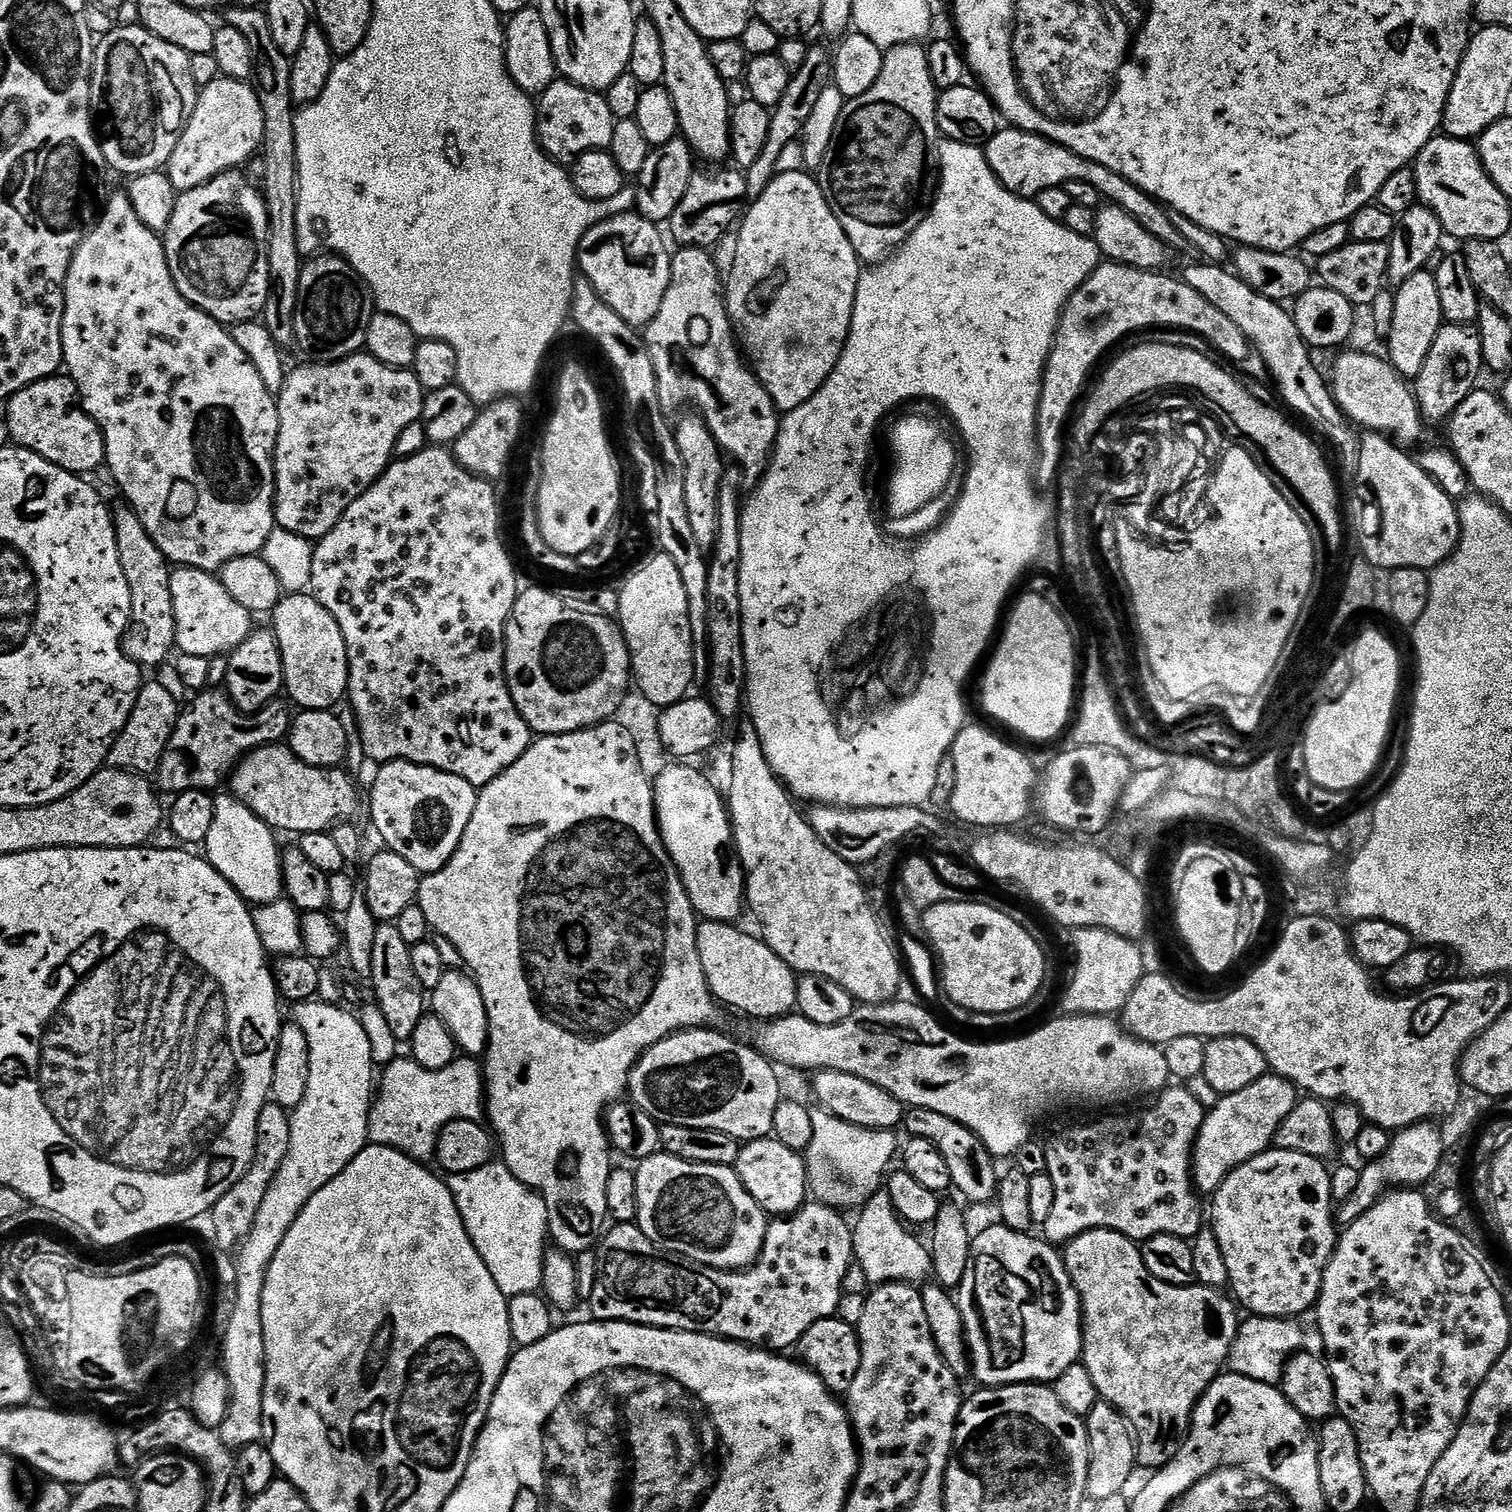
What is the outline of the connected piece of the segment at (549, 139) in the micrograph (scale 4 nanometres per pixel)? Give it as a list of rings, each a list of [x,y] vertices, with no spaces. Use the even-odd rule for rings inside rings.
[[[557,78],[547,90],[539,93],[536,134],[544,151],[553,158],[580,158],[586,152],[611,149],[616,122],[615,114],[601,93],[586,90],[569,80]]]

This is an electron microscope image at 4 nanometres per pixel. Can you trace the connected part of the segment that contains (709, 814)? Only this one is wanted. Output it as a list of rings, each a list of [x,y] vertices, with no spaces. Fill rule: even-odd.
[[[672,762],[669,768],[664,768],[660,772],[660,777],[655,777],[652,793],[656,799],[656,822],[660,826],[660,837],[664,840],[666,850],[670,854],[670,858],[674,862],[674,866],[678,870],[678,874],[682,878],[682,882],[688,891],[688,897],[692,903],[692,909],[695,910],[697,917],[705,920],[722,920],[725,922],[739,921],[740,911],[746,908],[746,889],[744,887],[744,869],[740,866],[739,859],[734,858],[733,838],[732,838],[732,822],[728,818],[728,810],[726,807],[725,797],[699,772],[696,768],[691,768],[688,762]]]

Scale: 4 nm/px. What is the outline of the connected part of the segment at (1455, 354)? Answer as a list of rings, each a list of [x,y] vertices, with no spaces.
[[[1445,323],[1434,338],[1434,346],[1430,346],[1430,354],[1426,354],[1422,370],[1414,378],[1416,404],[1420,407],[1421,417],[1428,422],[1447,421],[1477,387],[1476,379],[1483,368],[1482,342],[1475,327],[1471,324]]]

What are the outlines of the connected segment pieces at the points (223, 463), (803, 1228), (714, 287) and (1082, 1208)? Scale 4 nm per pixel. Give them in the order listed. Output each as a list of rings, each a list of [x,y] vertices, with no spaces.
[[[116,192],[107,197],[98,219],[87,233],[70,264],[68,277],[64,283],[64,317],[62,318],[63,367],[67,375],[76,384],[76,395],[84,413],[100,428],[104,439],[104,458],[106,468],[112,471],[120,492],[127,503],[142,518],[142,526],[154,538],[158,550],[168,560],[169,565],[182,568],[197,568],[203,572],[219,573],[230,558],[242,558],[263,553],[266,538],[278,527],[276,523],[276,439],[278,438],[278,410],[276,396],[262,383],[258,370],[242,354],[238,342],[234,342],[231,331],[210,314],[194,306],[178,290],[170,274],[166,250],[161,233],[150,230],[134,214],[130,198],[123,192]]]
[[[808,1202],[791,1216],[773,1219],[766,1230],[760,1257],[751,1268],[743,1270],[697,1270],[687,1263],[677,1262],[650,1242],[635,1223],[616,1224],[603,1233],[595,1249],[598,1278],[590,1301],[591,1319],[621,1320],[647,1328],[669,1328],[672,1332],[701,1332],[746,1344],[749,1348],[788,1350],[784,1348],[799,1345],[802,1334],[806,1334],[814,1322],[831,1320],[839,1313],[836,1311],[840,1308],[844,1279],[854,1268],[852,1230],[849,1221],[840,1216],[843,1215],[835,1208]]]
[[[707,247],[684,248],[672,258],[670,286],[658,314],[643,329],[644,344],[648,347],[650,358],[654,362],[654,374],[658,378],[660,399],[665,409],[680,408],[689,400],[695,411],[704,417],[710,434],[714,434],[717,446],[725,457],[740,463],[744,476],[751,482],[759,481],[768,466],[768,457],[776,444],[776,435],[780,429],[781,413],[776,411],[770,394],[762,382],[746,363],[737,337],[734,335],[732,320],[728,316],[725,300],[725,285],[722,273],[716,264],[716,257]]]
[[[1169,1086],[1155,1097],[1156,1104],[1144,1108],[1141,1112],[1132,1112],[1129,1116],[1108,1116],[1105,1120],[1096,1120],[1089,1128],[1068,1128],[1060,1132],[1052,1141],[1046,1144],[1046,1162],[1048,1163],[1047,1174],[1054,1182],[1054,1210],[1050,1210],[1050,1218],[1042,1226],[1043,1239],[1053,1246],[1063,1246],[1075,1236],[1083,1232],[1089,1232],[1095,1228],[1109,1228],[1120,1232],[1126,1238],[1143,1242],[1154,1238],[1158,1234],[1174,1234],[1178,1238],[1191,1241],[1205,1227],[1206,1212],[1200,1209],[1201,1197],[1196,1191],[1196,1185],[1192,1182],[1192,1147],[1196,1145],[1196,1136],[1206,1115],[1206,1109],[1200,1104],[1198,1098],[1191,1093],[1186,1086]]]

